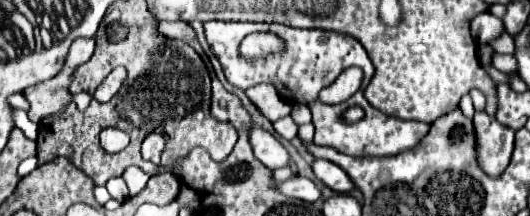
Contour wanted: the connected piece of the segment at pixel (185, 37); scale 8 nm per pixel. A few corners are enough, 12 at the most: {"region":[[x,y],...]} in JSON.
{"region":[[163,22],[159,32],[201,50],[197,34],[187,22]]}

